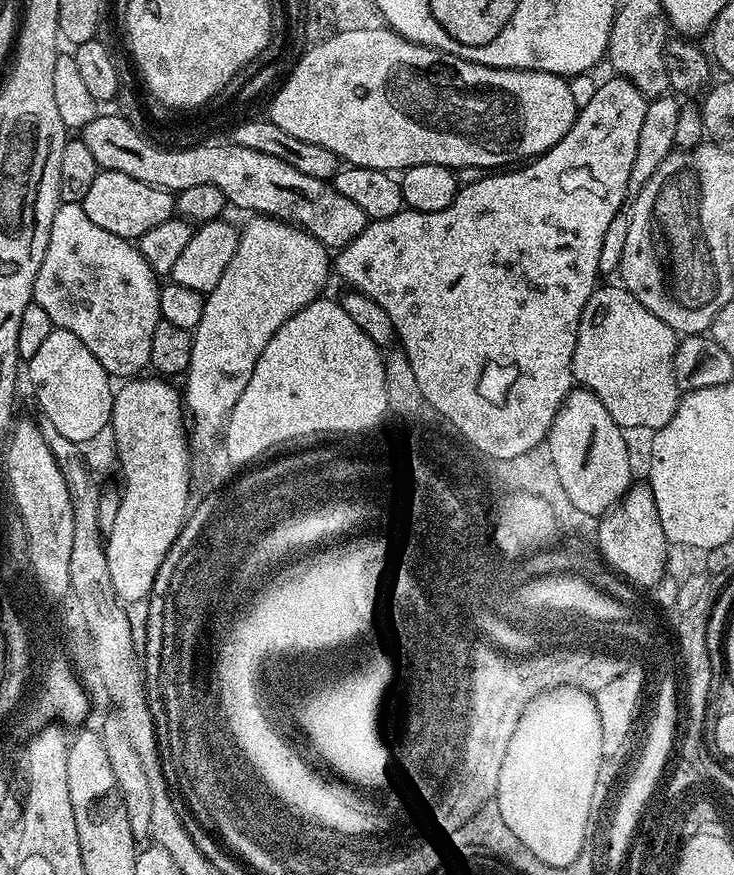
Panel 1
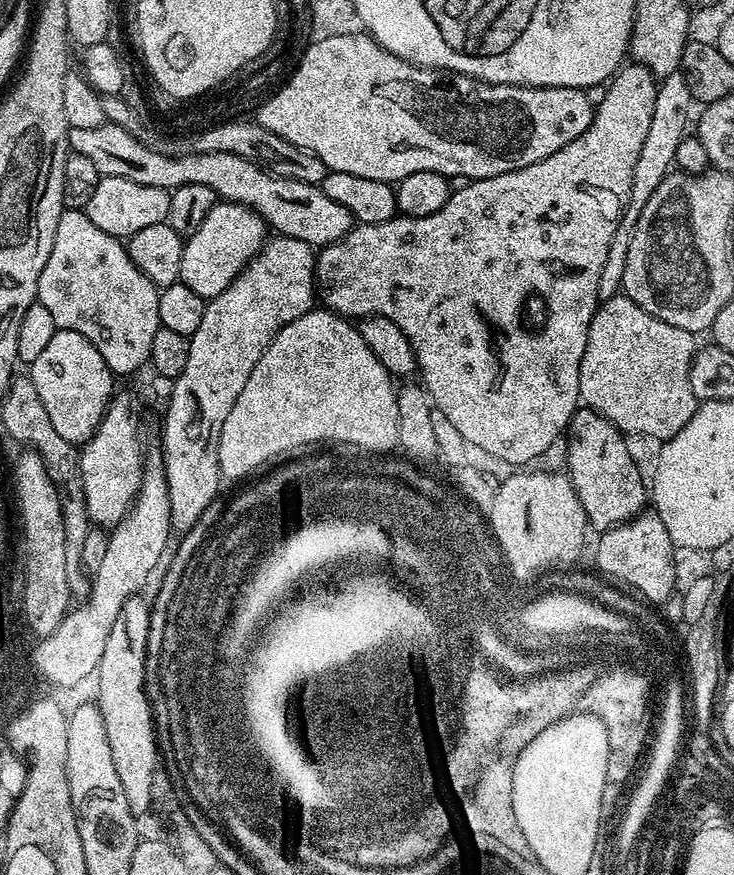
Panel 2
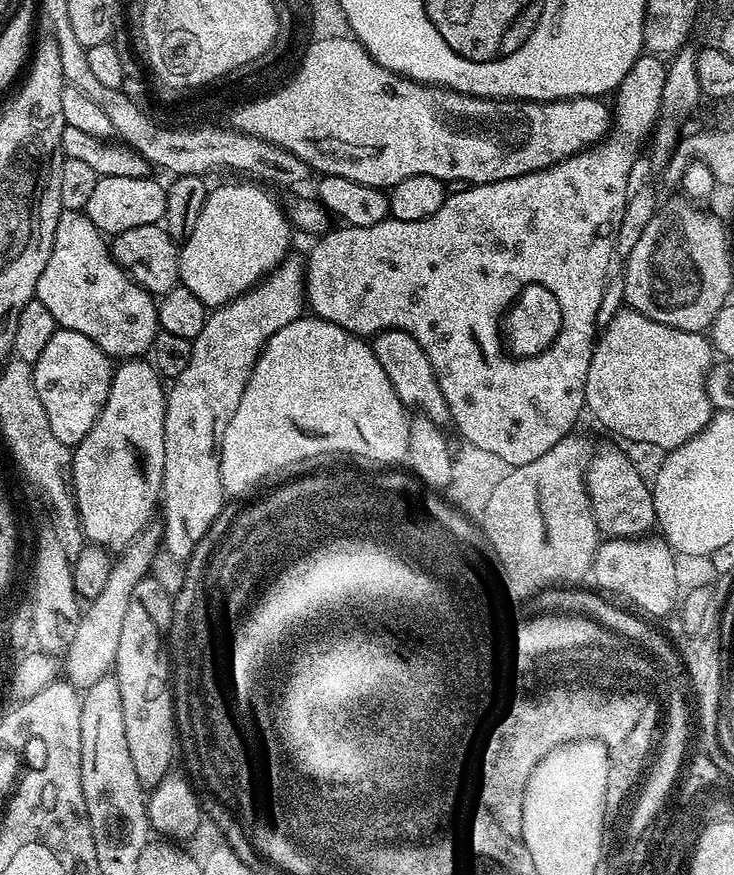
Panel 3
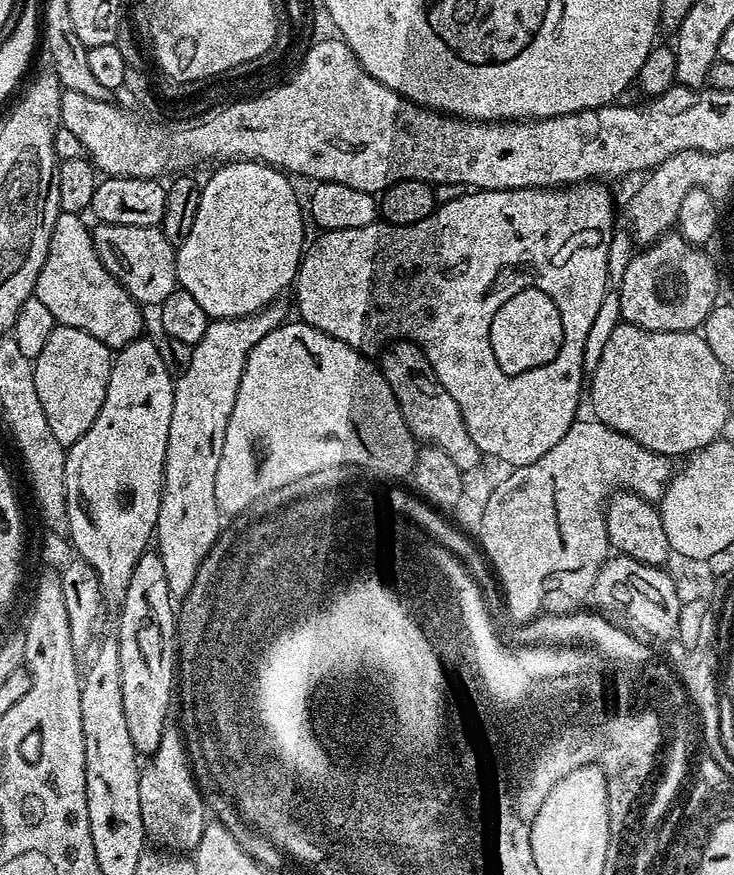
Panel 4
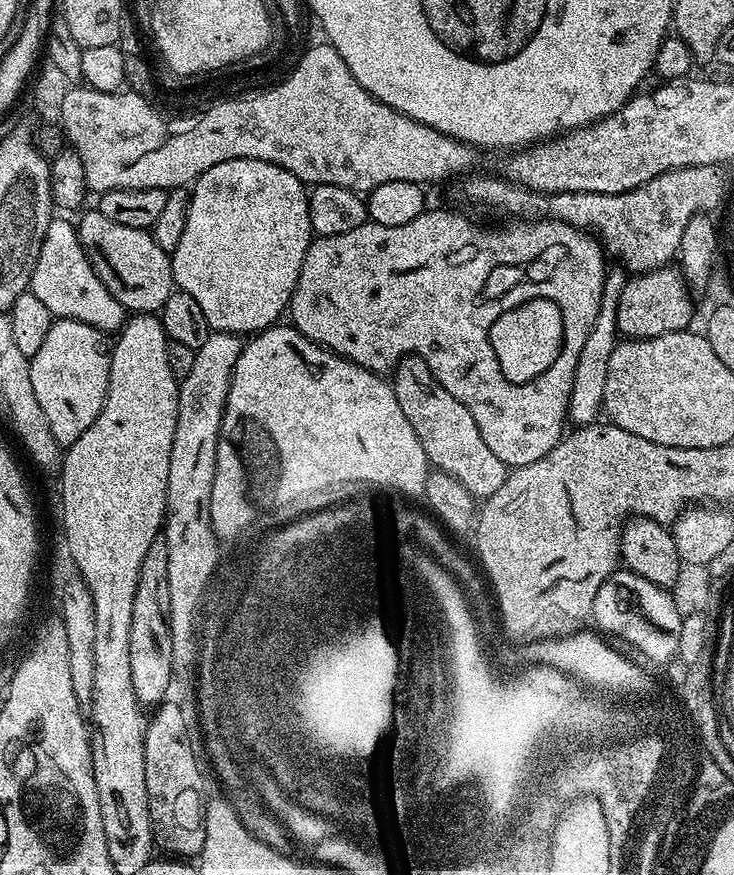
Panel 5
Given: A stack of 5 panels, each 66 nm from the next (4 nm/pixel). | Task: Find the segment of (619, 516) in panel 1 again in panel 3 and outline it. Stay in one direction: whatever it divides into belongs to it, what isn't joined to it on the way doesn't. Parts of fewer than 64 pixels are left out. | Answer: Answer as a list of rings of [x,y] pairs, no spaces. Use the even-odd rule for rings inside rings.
[[[637,538],[635,540],[613,540],[605,539],[597,548],[592,563],[591,579],[596,579],[595,587],[601,593],[621,596],[624,600],[629,600],[633,609],[639,610],[645,617],[659,618],[658,616],[673,615],[678,604],[680,592],[678,590],[677,579],[675,578],[675,558],[668,541],[663,538]]]

